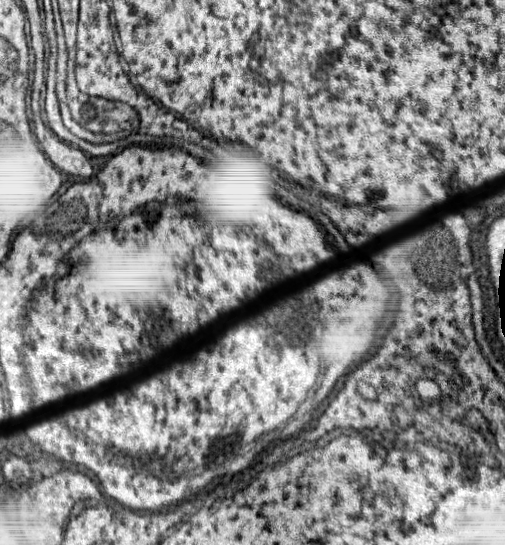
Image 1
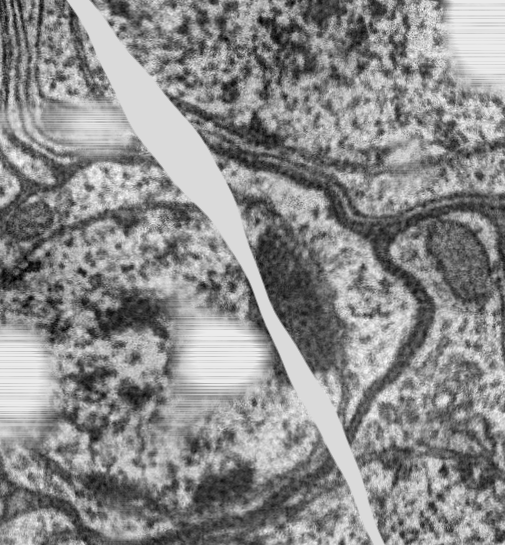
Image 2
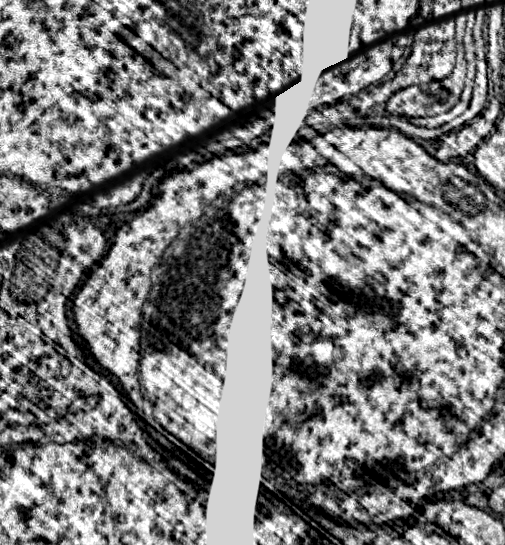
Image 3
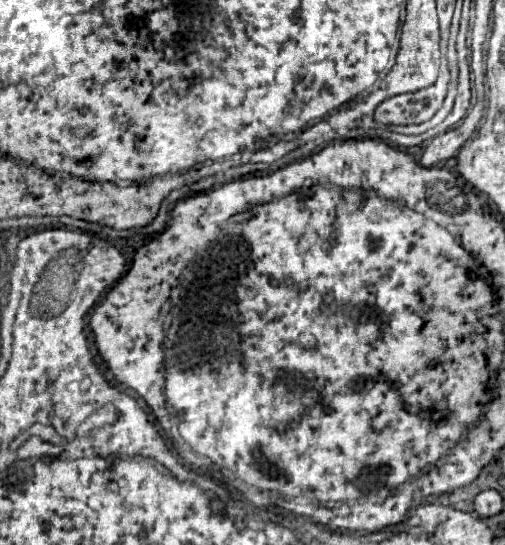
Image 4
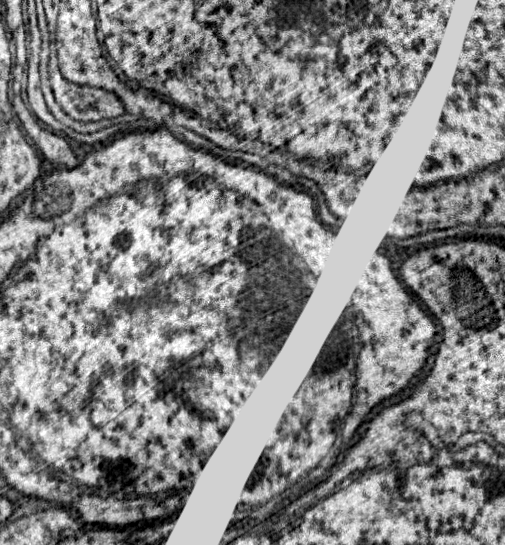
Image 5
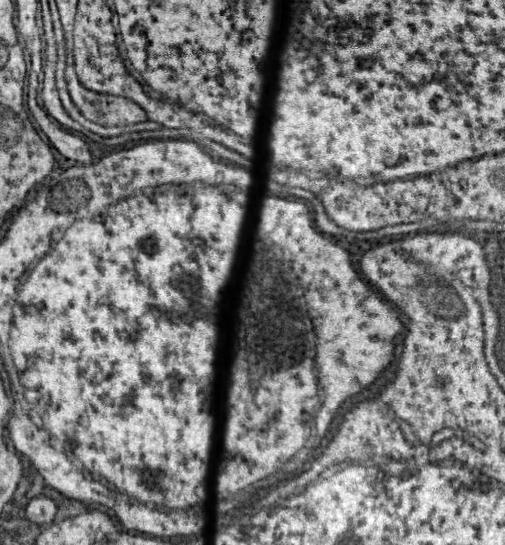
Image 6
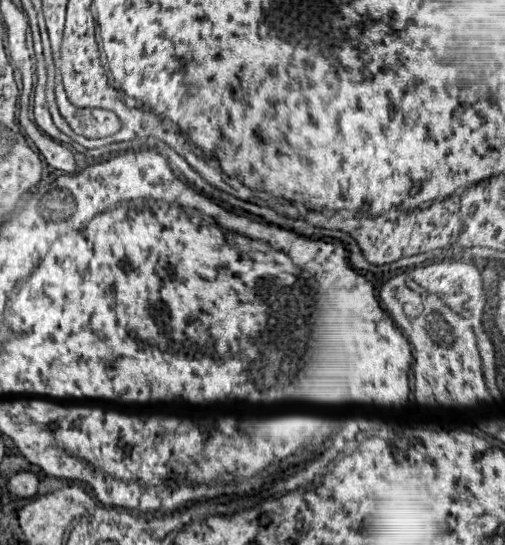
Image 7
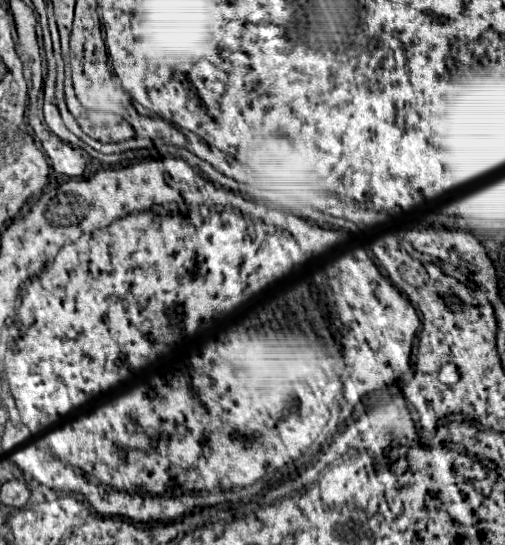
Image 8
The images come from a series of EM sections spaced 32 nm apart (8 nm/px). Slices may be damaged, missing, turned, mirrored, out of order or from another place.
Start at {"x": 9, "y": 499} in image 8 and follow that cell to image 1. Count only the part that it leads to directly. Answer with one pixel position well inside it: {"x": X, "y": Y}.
{"x": 17, "y": 469}

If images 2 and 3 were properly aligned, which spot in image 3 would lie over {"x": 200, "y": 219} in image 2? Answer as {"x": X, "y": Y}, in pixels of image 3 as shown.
{"x": 282, "y": 188}

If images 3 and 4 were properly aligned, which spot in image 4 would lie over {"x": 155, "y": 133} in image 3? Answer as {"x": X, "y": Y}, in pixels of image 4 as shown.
{"x": 158, "y": 115}

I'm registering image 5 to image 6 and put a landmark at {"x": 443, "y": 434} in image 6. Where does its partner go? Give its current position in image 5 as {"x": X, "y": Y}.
{"x": 468, "y": 439}

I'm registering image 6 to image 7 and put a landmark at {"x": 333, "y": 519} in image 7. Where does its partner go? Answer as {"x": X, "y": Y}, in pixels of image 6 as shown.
{"x": 309, "y": 536}

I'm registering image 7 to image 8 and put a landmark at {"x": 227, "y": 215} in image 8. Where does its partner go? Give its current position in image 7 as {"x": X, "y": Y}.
{"x": 197, "y": 218}

